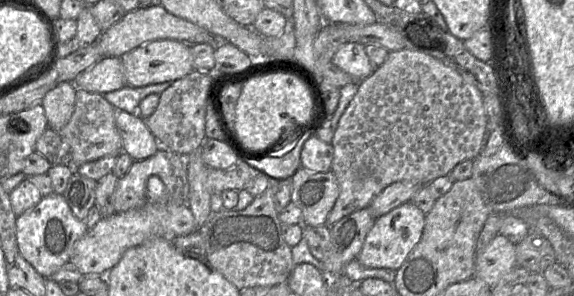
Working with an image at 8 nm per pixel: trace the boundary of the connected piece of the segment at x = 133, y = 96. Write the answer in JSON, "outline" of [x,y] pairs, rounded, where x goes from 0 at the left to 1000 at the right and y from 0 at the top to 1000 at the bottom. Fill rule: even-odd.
{"outline":[[[284,277],[242,297],[218,291],[213,301],[178,318],[178,324],[200,368],[211,368],[226,385],[239,385],[242,348],[254,324],[280,318],[300,284],[301,277]]]}

